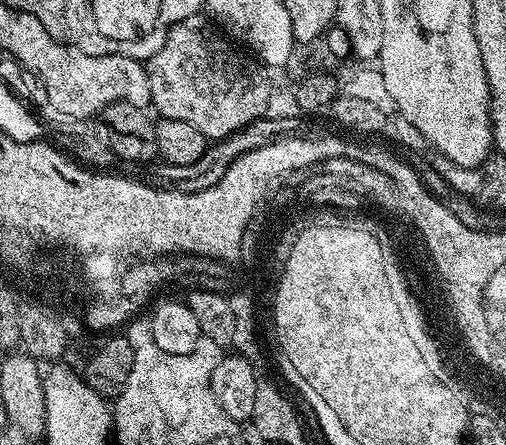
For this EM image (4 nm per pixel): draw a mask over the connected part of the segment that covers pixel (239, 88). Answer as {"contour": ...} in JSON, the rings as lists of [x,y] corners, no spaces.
{"contour":[[[207,16],[187,17],[172,26],[164,46],[147,58],[146,68],[150,79],[151,108],[157,109],[160,117],[182,119],[182,123],[198,127],[198,131],[202,131],[202,135],[206,138],[228,137],[234,131],[246,127],[250,122],[257,121],[269,112],[272,85],[264,74],[265,66],[255,56],[249,55],[243,48],[233,44]]]}

